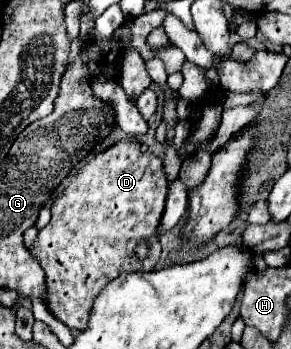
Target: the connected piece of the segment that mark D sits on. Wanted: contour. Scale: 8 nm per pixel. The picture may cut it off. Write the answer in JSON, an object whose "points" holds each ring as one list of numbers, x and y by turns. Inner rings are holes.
{"points":[[138,140,118,142,102,154,96,154,76,176,76,180,54,200,52,220,38,232,32,256,38,258,48,282,48,308,72,332,82,332,88,326,92,304,98,294,122,272,154,270,160,258,160,242,156,240,156,222,164,210,168,180,162,170,162,160,152,152,142,152],[140,238,152,238,152,250,146,260,134,258,134,248]]}

